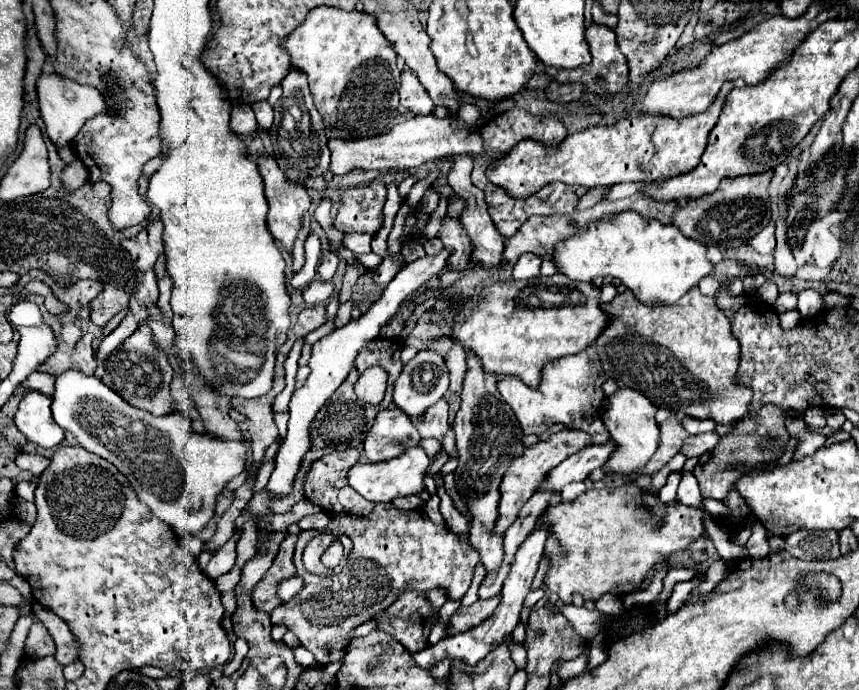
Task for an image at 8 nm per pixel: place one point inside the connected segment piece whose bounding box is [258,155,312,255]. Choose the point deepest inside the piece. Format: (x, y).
(288, 203)

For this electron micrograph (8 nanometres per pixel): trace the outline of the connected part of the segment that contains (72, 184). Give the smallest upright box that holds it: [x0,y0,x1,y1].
[62,161,88,191]

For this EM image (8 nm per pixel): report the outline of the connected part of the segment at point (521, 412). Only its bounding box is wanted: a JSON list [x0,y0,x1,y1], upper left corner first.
[498,347,610,443]

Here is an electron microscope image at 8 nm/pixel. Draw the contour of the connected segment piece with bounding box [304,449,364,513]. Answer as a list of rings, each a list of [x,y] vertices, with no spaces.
[[[360,449],[332,451],[318,459],[306,475],[306,497],[328,513],[340,513],[338,491],[348,485],[348,469],[362,459],[364,455]]]

